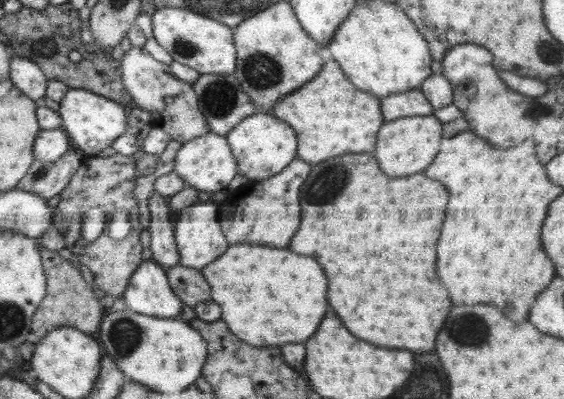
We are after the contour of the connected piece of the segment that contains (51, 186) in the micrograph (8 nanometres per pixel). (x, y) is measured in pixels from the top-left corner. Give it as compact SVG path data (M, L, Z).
M79 148L68 151L56 161L38 161L27 171L18 187L35 193L46 200L59 194L71 180L74 172L84 160L84 153Z

